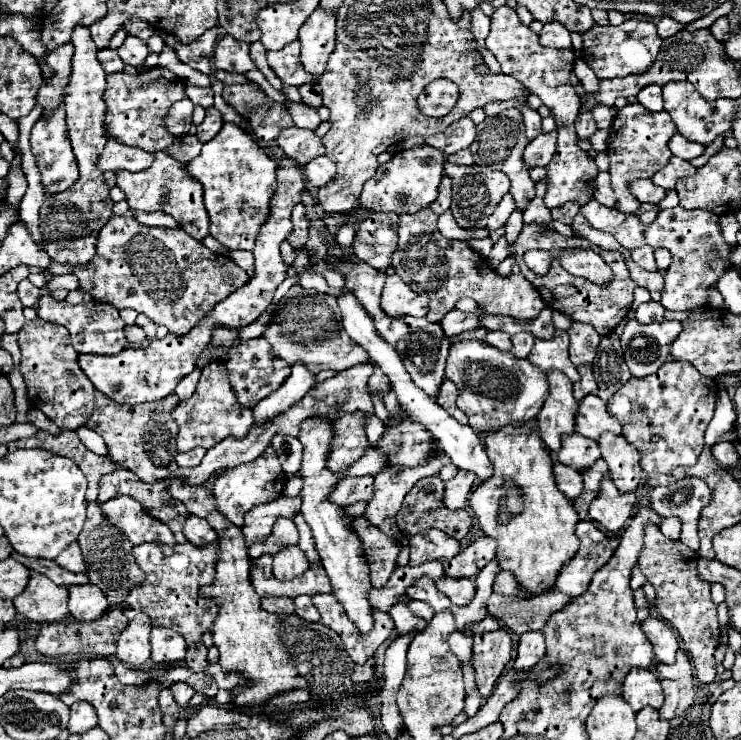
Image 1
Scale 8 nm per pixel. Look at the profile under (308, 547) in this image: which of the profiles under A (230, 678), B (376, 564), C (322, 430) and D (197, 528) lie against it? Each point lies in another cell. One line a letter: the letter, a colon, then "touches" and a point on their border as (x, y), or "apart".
A: apart
B: apart
C: touches (312, 536)
D: apart

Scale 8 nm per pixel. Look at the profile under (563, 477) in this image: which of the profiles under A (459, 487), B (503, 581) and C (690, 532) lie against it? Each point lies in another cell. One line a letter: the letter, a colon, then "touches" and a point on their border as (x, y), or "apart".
A: apart
B: apart
C: apart

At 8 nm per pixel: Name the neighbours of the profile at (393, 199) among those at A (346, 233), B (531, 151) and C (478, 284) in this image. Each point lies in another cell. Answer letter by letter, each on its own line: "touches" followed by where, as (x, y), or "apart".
A: apart
B: apart
C: touches (415, 211)

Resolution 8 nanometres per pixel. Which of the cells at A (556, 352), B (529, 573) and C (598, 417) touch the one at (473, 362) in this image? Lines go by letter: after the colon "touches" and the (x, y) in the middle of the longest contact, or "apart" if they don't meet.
A: touches (536, 366)
B: touches (498, 428)
C: apart

